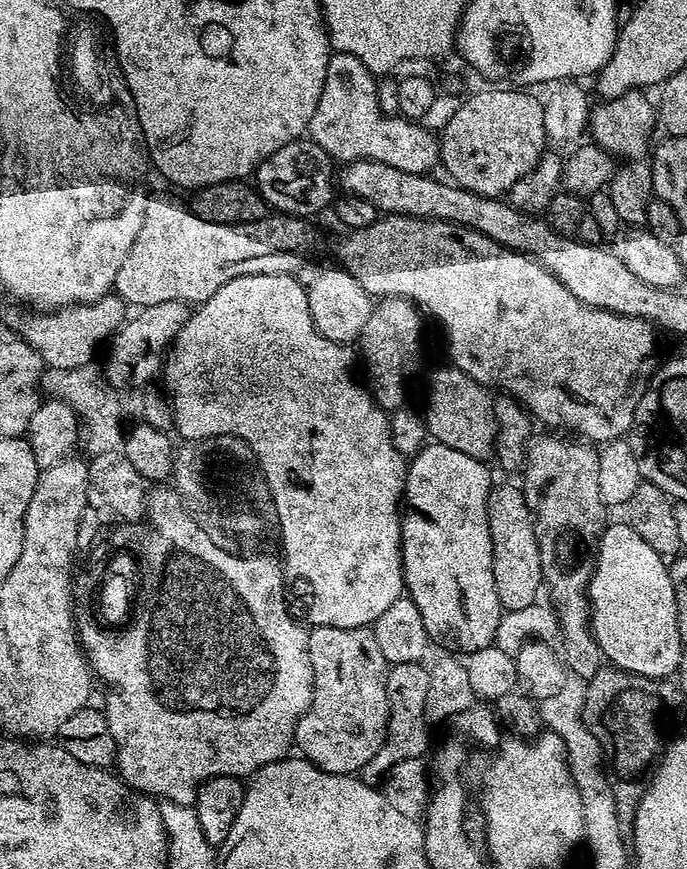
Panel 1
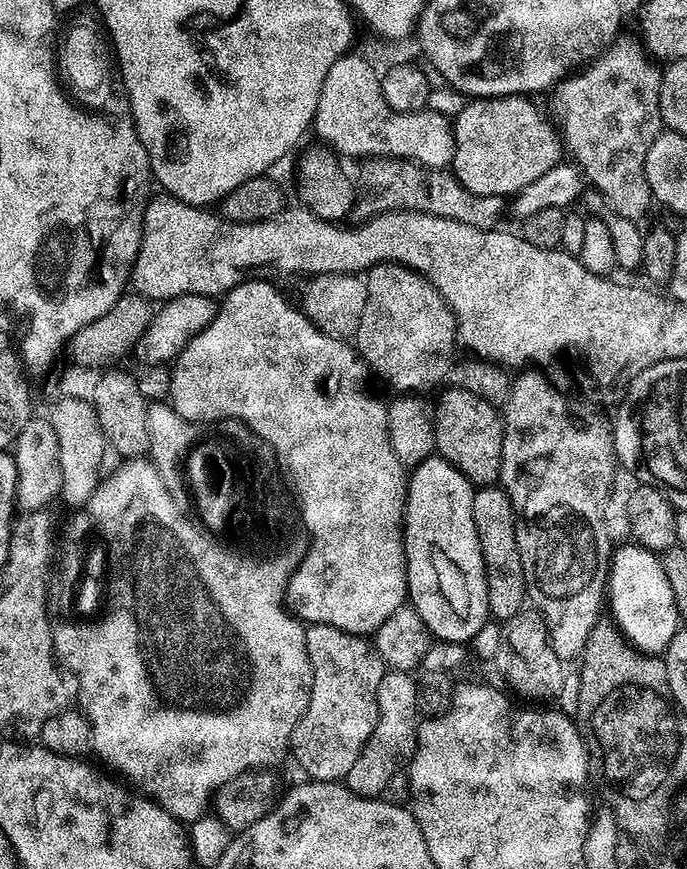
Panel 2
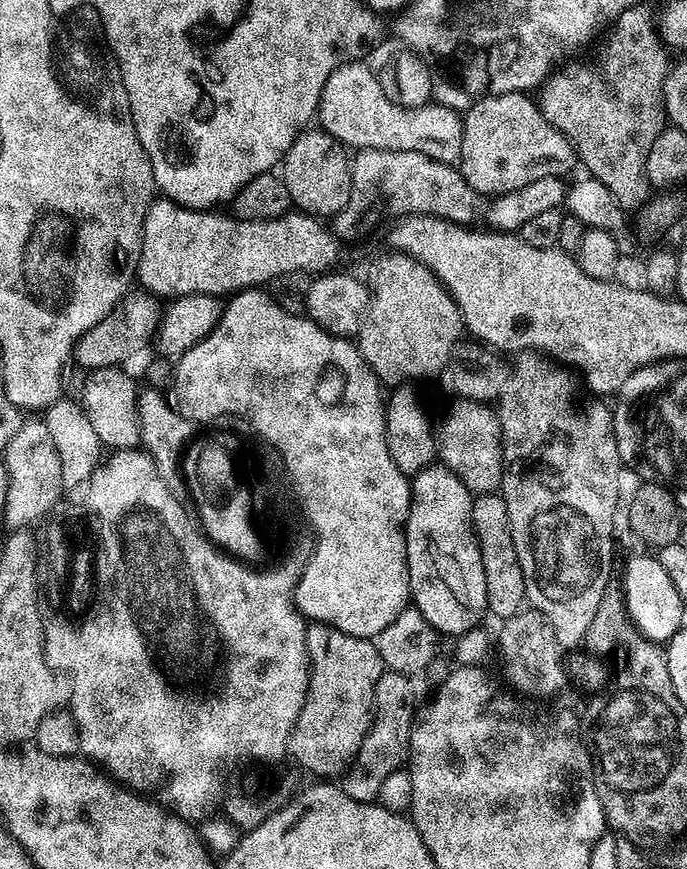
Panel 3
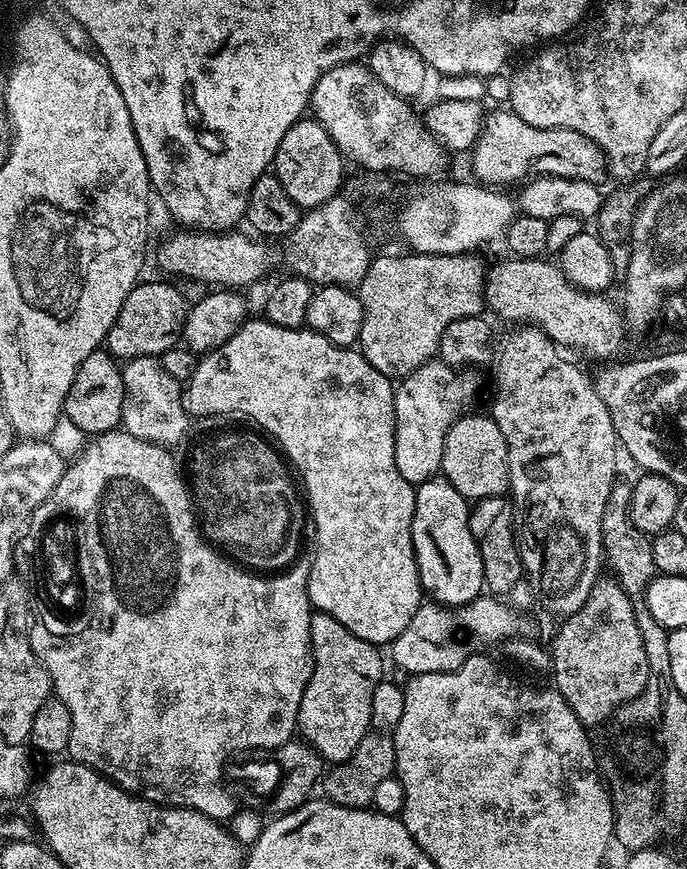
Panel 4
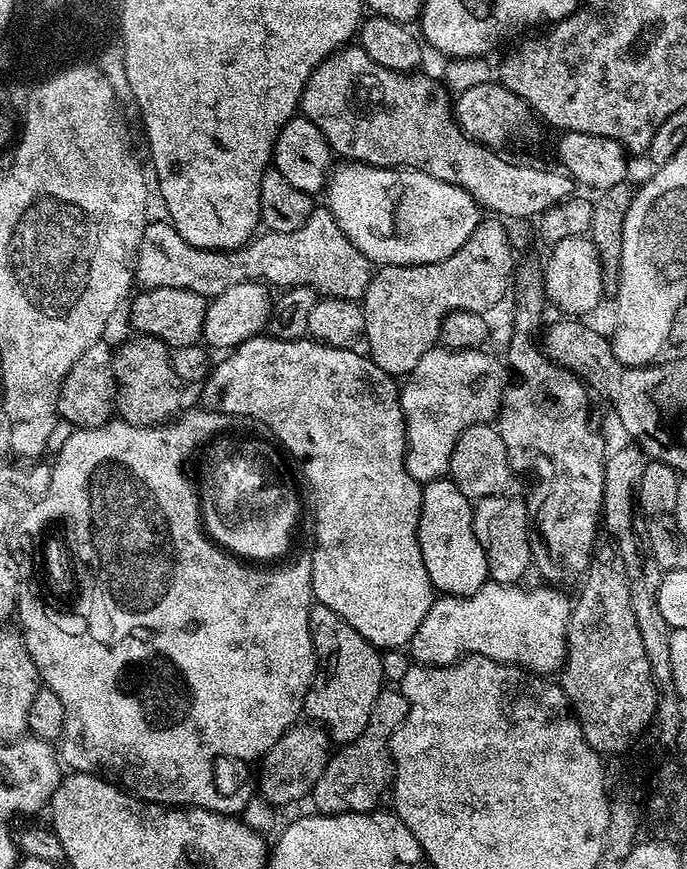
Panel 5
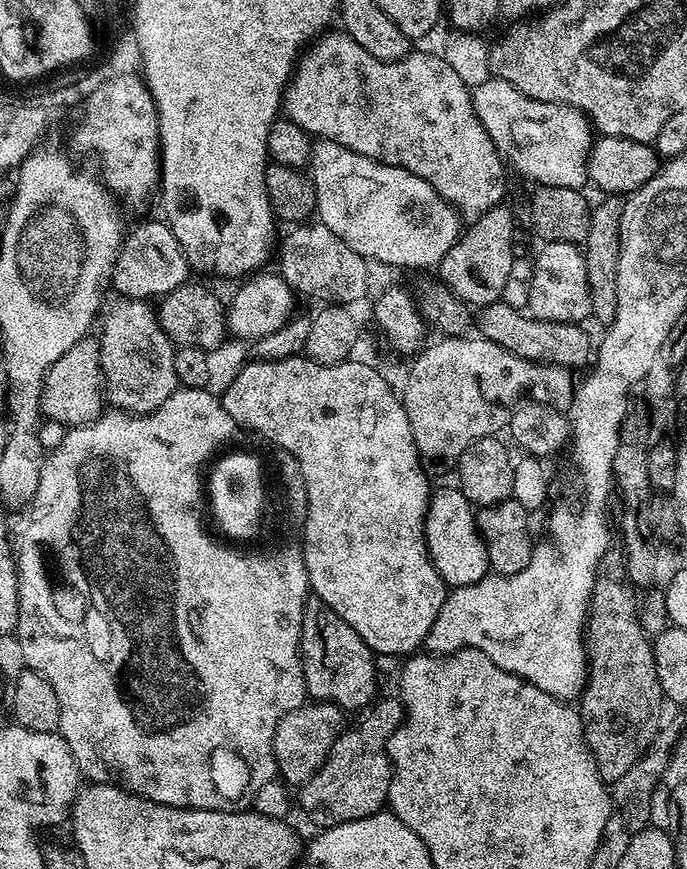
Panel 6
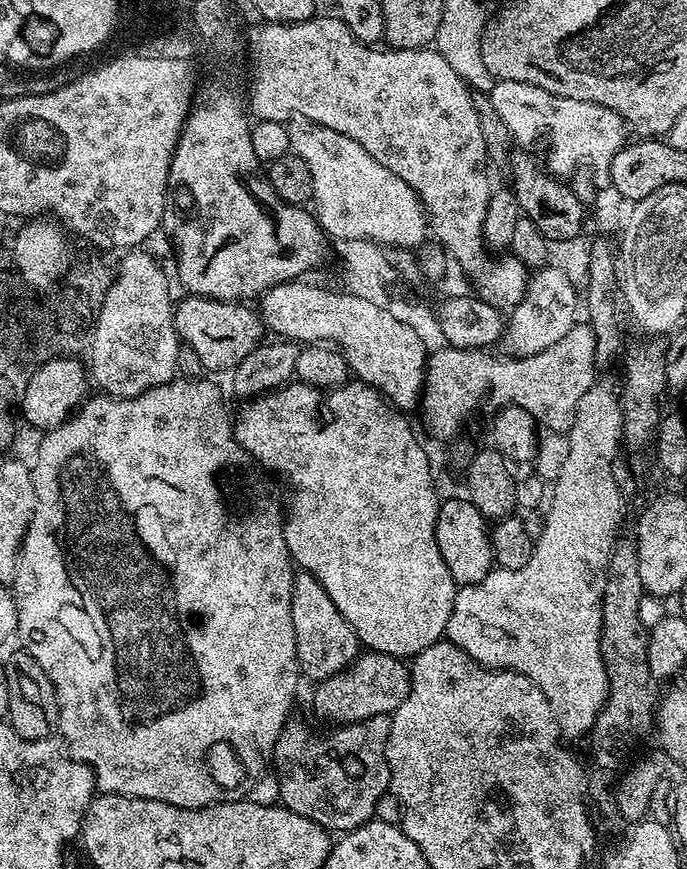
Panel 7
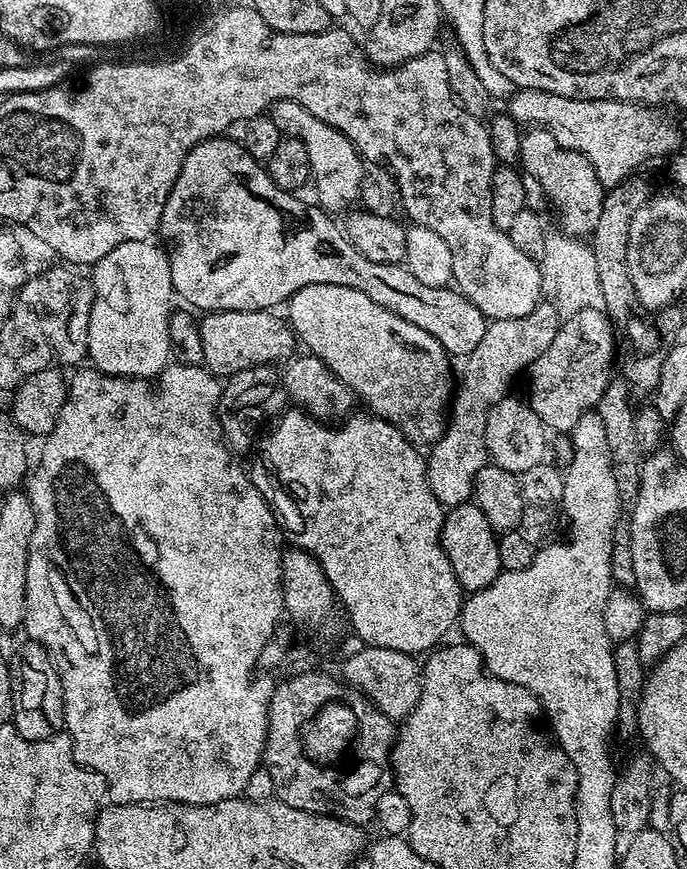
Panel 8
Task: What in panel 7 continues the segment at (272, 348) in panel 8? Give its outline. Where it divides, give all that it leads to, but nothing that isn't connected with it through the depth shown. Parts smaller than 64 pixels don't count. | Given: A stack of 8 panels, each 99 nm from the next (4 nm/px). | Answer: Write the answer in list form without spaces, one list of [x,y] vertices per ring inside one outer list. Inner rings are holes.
[[[185,295],[185,300],[175,305],[174,319],[176,321],[176,335],[187,347],[198,354],[201,369],[212,372],[224,372],[235,370],[254,349],[259,348],[266,336],[264,321],[255,311],[248,309],[249,305],[244,302],[230,300],[210,300],[207,296]]]

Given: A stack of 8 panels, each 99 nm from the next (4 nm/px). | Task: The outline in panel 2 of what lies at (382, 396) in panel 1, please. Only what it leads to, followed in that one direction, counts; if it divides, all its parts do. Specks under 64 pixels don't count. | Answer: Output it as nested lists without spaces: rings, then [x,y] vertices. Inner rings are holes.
[[[375,264],[366,273],[366,283],[366,310],[362,310],[362,322],[354,337],[354,347],[360,359],[375,375],[377,372],[396,394],[420,394],[423,388],[443,385],[452,371],[452,351],[458,348],[456,315],[452,313],[452,307],[441,298],[439,290],[426,276],[402,264]]]

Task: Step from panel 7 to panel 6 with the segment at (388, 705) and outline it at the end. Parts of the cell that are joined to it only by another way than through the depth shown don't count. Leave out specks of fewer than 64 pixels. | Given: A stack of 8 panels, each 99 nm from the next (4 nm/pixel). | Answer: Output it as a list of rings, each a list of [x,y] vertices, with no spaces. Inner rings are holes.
[[[312,702],[295,708],[279,720],[273,740],[273,763],[279,777],[290,786],[302,786],[328,761],[332,746],[340,736],[343,726],[335,704]]]

